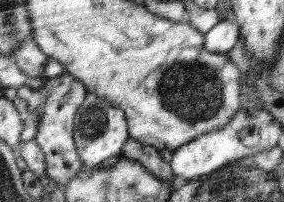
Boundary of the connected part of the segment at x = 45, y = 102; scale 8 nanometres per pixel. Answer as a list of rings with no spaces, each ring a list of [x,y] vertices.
[[[62,72],[57,77],[44,81],[44,85],[38,90],[30,86],[21,86],[17,89],[18,96],[28,104],[28,112],[38,116],[38,130],[36,133],[36,144],[42,149],[45,156],[45,173],[58,185],[64,186],[74,176],[78,176],[85,169],[74,143],[74,122],[78,108],[86,97],[86,87],[82,81],[76,79],[68,72]]]

